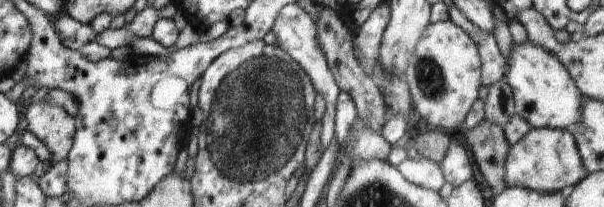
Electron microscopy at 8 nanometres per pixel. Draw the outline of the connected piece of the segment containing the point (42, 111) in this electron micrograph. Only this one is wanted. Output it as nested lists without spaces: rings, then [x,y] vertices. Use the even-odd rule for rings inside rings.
[[[44,100],[33,103],[26,115],[29,132],[43,141],[51,153],[51,165],[67,159],[75,137],[75,119],[56,105]]]

